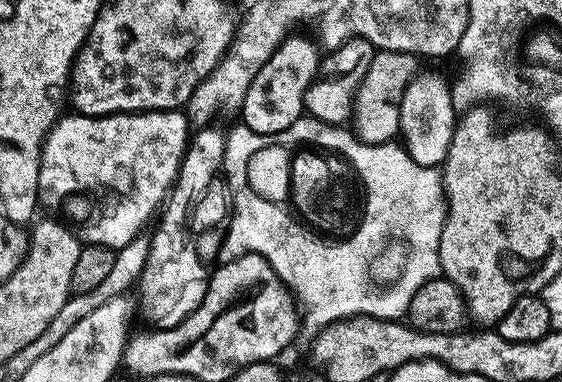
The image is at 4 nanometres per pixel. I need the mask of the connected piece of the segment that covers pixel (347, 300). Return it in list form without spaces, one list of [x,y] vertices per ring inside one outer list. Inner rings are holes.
[[[299,116],[297,122],[288,126],[285,136],[291,142],[318,138],[320,142],[331,142],[335,148],[343,148],[343,152],[351,152],[355,160],[363,160],[362,176],[366,177],[371,207],[371,211],[365,214],[367,224],[362,223],[361,230],[357,230],[349,242],[332,245],[322,243],[312,235],[303,235],[300,240],[291,236],[291,244],[287,244],[287,248],[283,248],[279,256],[267,259],[275,260],[275,273],[297,295],[304,308],[301,316],[302,335],[314,337],[326,324],[346,320],[349,316],[372,316],[378,320],[402,321],[407,315],[409,302],[413,302],[413,294],[417,294],[422,284],[436,279],[441,272],[439,243],[443,223],[447,220],[447,201],[440,169],[418,165],[402,143],[395,142],[391,148],[382,148],[380,144],[365,144],[350,127],[332,127],[316,116]]]

